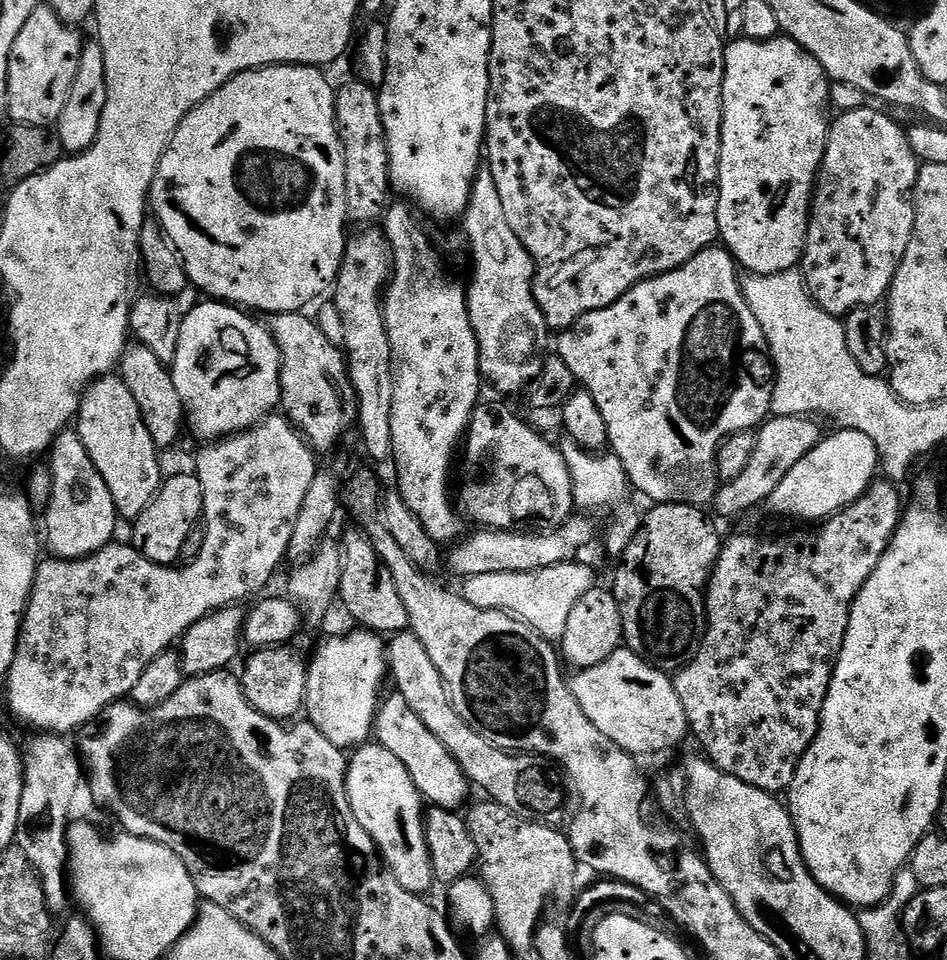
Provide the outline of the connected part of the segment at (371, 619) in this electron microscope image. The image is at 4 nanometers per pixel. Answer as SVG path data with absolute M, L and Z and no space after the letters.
M358 528L348 531L340 540L343 554L342 582L338 598L340 604L360 624L361 627L377 634L399 635L409 629L409 615L402 598L398 595L398 588L394 585L394 578L390 570L377 556L367 535Z

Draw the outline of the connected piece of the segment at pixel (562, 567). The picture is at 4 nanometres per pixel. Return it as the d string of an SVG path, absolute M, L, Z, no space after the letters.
M580 563L555 564L533 572L474 574L463 581L462 595L470 606L478 606L478 610L509 612L525 620L542 638L558 642L564 637L570 610L574 610L574 606L598 584L595 570Z

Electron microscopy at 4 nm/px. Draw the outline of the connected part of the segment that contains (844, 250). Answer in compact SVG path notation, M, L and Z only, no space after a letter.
M871 106L840 112L837 120L835 117L831 121L824 160L816 177L802 271L812 301L837 318L847 316L855 308L876 306L887 297L914 230L914 193L922 165L914 150L910 150L907 131L889 113L888 116Z

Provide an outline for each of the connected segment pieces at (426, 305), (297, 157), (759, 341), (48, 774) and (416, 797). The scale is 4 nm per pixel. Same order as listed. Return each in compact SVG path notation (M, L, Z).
M389 203L382 217L382 231L392 251L392 274L384 297L394 369L391 459L396 460L400 475L400 496L422 522L426 534L437 542L456 542L463 537L466 520L454 503L453 493L448 493L448 479L452 459L457 459L468 423L482 400L479 343L468 317L465 285L455 284L444 273L440 252L424 229L421 213L411 203L396 203Z
M272 64L268 68L252 68L249 72L238 74L230 82L226 82L218 90L214 90L214 94L210 94L210 98L206 98L198 106L194 106L194 110L190 110L190 114L186 114L186 118L182 118L182 126L178 126L178 130L174 134L174 138L170 142L170 146L162 154L158 170L154 174L154 182L152 183L152 195L150 197L150 212L157 224L160 225L164 235L168 237L180 260L184 263L184 269L188 275L188 283L193 289L197 288L200 292L205 292L205 297L211 298L216 302L223 302L233 306L239 306L244 310L253 310L257 308L260 312L268 312L267 314L275 314L277 312L298 312L307 309L307 304L311 300L316 300L324 291L331 289L336 283L336 276L340 273L340 263L344 257L344 247L350 239L350 231L348 228L350 221L348 219L348 199L346 198L346 162L344 161L344 147L340 141L340 129L336 126L336 88L326 77L323 76L319 67L310 64Z
M723 246L704 248L680 268L644 280L625 296L618 298L618 302L578 318L578 322L574 322L572 328L563 329L557 336L560 337L556 340L555 355L560 356L562 362L566 362L577 385L591 394L594 402L598 402L598 410L602 410L602 418L606 418L611 455L622 462L628 475L628 483L633 489L639 495L641 492L642 495L649 496L656 504L711 505L716 498L716 489L721 485L716 473L716 452L720 448L720 443L729 436L738 435L739 432L759 429L772 412L772 399L776 389L776 365L772 362L772 352L768 348L766 334L762 334L762 326L758 326L758 318L754 318L746 302L742 276L736 261L732 259L732 253Z
M36 734L23 749L24 781L22 782L22 806L18 806L18 830L15 847L20 848L19 855L23 863L31 868L39 880L49 913L56 914L70 904L70 869L68 867L68 825L72 812L72 799L76 796L76 787L82 784L82 764L75 747L67 744L60 734Z
M378 742L360 745L351 753L346 774L346 794L358 826L376 843L387 871L408 892L428 894L437 883L424 833L425 801L414 786L406 766Z

